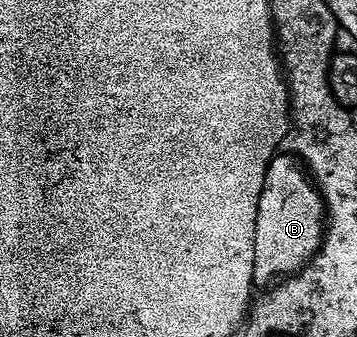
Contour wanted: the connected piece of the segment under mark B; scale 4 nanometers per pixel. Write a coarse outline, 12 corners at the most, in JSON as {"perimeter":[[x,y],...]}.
{"perimeter":[[277,153],[255,220],[253,281],[299,273],[326,229],[301,159]]}

